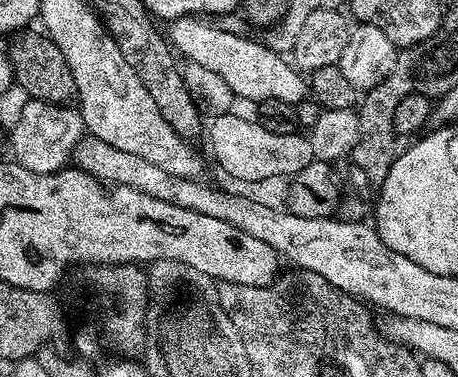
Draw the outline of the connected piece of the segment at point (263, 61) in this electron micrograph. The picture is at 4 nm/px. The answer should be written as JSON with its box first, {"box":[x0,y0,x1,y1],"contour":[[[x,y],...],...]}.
{"box":[167,17,306,105],"contour":[[[186,17],[174,19],[168,24],[167,38],[182,60],[190,59],[190,64],[223,77],[233,96],[238,100],[246,99],[250,105],[265,103],[269,99],[296,105],[299,100],[306,98],[306,76],[284,54],[278,53],[272,46],[264,47],[245,35],[224,31],[209,22],[213,21],[206,21],[201,17]]]}

